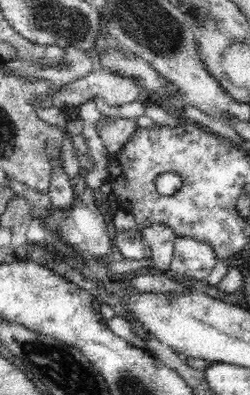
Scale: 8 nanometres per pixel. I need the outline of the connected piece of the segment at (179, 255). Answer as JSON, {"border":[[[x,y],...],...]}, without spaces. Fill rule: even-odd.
{"border":[[[190,237],[174,239],[174,255],[170,263],[170,269],[174,273],[198,281],[206,280],[217,261],[211,245],[200,243]]]}

